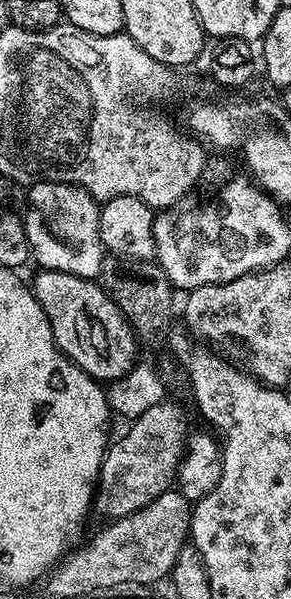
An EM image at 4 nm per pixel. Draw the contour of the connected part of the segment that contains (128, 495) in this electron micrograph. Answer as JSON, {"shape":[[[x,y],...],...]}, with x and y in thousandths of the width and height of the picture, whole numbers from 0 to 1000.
{"shape":[[[557,671],[519,678],[440,710],[443,716],[371,743],[347,773],[340,826],[326,841],[364,865],[405,865],[474,853],[588,815],[656,710],[636,703],[636,688],[608,674]]]}

